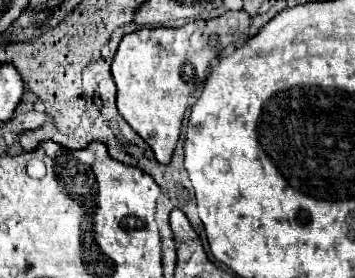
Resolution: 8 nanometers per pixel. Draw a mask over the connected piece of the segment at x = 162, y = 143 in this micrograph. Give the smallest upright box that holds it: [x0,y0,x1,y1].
[112,28,194,164]

